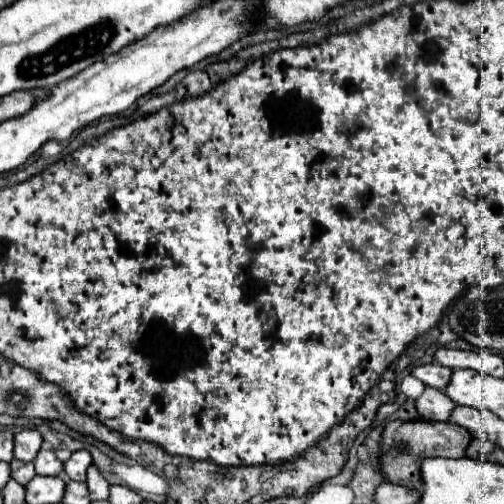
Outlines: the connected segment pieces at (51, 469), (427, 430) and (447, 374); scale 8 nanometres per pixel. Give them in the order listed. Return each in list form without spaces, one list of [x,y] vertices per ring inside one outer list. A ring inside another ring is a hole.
[[[41,448],[33,464],[35,464],[35,474],[39,476],[57,476],[63,470],[63,462],[55,458],[53,448]]]
[[[391,420],[385,424],[385,430],[381,434],[379,442],[379,466],[377,470],[381,476],[397,486],[409,488],[409,490],[421,490],[421,476],[419,466],[423,458],[463,458],[465,448],[473,440],[471,432],[457,428],[457,424],[451,422],[425,422],[425,420]]]
[[[421,364],[411,370],[411,376],[419,378],[425,386],[445,390],[445,386],[449,384],[449,378],[451,378],[451,370],[445,366],[439,366],[439,364]]]

